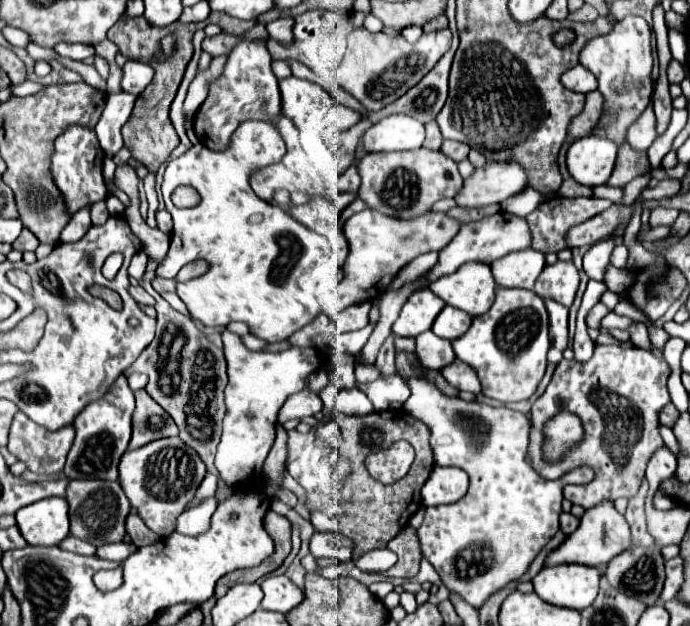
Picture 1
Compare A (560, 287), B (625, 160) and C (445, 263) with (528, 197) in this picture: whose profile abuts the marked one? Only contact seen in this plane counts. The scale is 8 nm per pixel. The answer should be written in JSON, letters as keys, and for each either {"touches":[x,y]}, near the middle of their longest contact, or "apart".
{"A":"apart","B":"apart","C":{"touches":[513,214]}}

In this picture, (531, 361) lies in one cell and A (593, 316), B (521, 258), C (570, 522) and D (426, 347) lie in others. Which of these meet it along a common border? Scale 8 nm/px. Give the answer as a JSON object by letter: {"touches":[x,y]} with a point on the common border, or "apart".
{"A":"apart","B":{"touches":[512,287]},"C":"apart","D":{"touches":[453,349]}}

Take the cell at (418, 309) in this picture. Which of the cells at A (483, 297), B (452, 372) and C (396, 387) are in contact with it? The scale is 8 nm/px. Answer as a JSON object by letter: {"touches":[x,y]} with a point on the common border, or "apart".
{"A":{"touches":[438,296]},"B":"apart","C":"apart"}

